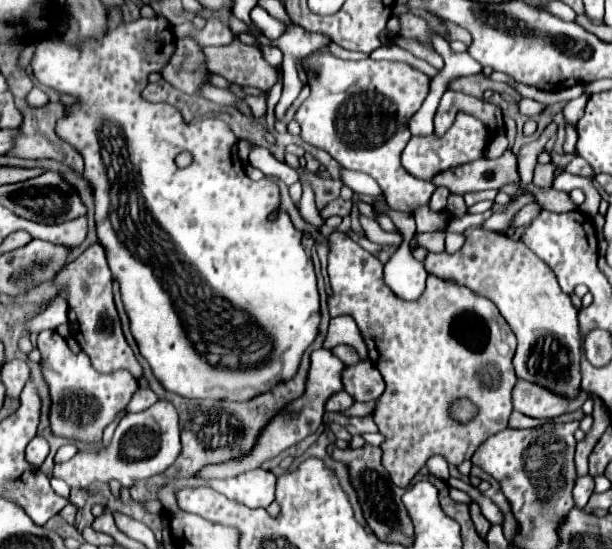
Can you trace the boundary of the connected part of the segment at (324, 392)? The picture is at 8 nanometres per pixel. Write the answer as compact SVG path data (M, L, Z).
M320 348L320 350L314 350L312 356L310 356L312 364L310 364L310 372L308 372L308 388L304 392L302 398L294 400L292 404L288 404L270 424L268 428L264 428L256 448L252 450L250 456L242 458L242 460L236 460L236 462L226 462L226 464L216 464L216 466L206 466L200 476L214 476L214 478L226 478L226 476L236 476L240 472L246 472L246 470L252 470L256 466L260 466L264 460L280 454L282 450L298 444L300 440L304 440L308 434L316 432L318 426L322 424L324 420L324 414L326 414L326 402L328 402L328 396L344 390L344 384L342 384L342 372L344 372L344 364L326 348Z

